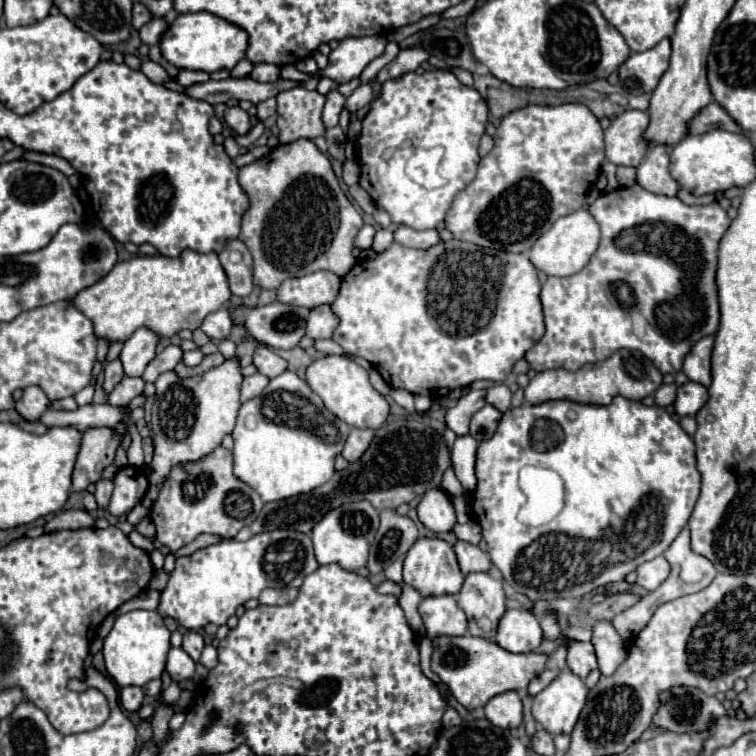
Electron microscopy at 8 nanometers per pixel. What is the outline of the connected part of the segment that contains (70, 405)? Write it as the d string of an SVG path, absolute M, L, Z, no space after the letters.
M65 397L65 399L55 399L55 401L49 401L49 409L75 411L75 409L77 409L77 401L75 401L73 397Z

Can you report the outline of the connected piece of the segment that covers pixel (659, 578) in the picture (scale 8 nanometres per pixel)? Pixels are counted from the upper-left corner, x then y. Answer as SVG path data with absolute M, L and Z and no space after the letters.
M655 557L643 565L637 567L637 585L641 585L645 591L655 591L669 575L669 563L665 557Z

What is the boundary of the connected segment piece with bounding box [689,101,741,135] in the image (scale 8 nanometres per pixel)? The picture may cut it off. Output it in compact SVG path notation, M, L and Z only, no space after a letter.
M709 103L705 105L691 121L689 121L689 133L691 135L699 135L703 131L709 131L711 127L723 127L727 131L741 131L739 125L727 115L727 111L723 111L723 107L719 103Z

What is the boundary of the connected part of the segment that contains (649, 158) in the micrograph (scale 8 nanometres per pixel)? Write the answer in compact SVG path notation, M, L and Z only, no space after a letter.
M655 143L649 147L643 163L637 167L637 183L659 195L675 197L677 195L677 181L669 173L669 147Z

